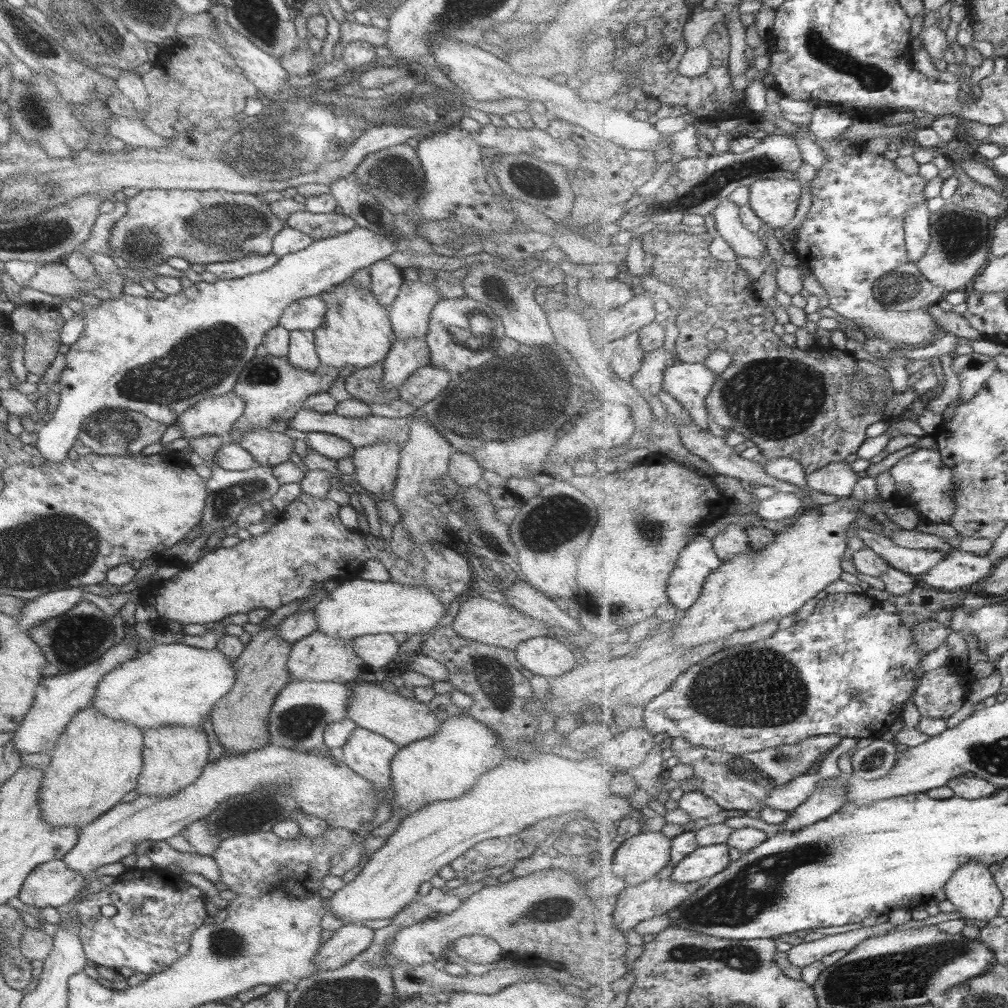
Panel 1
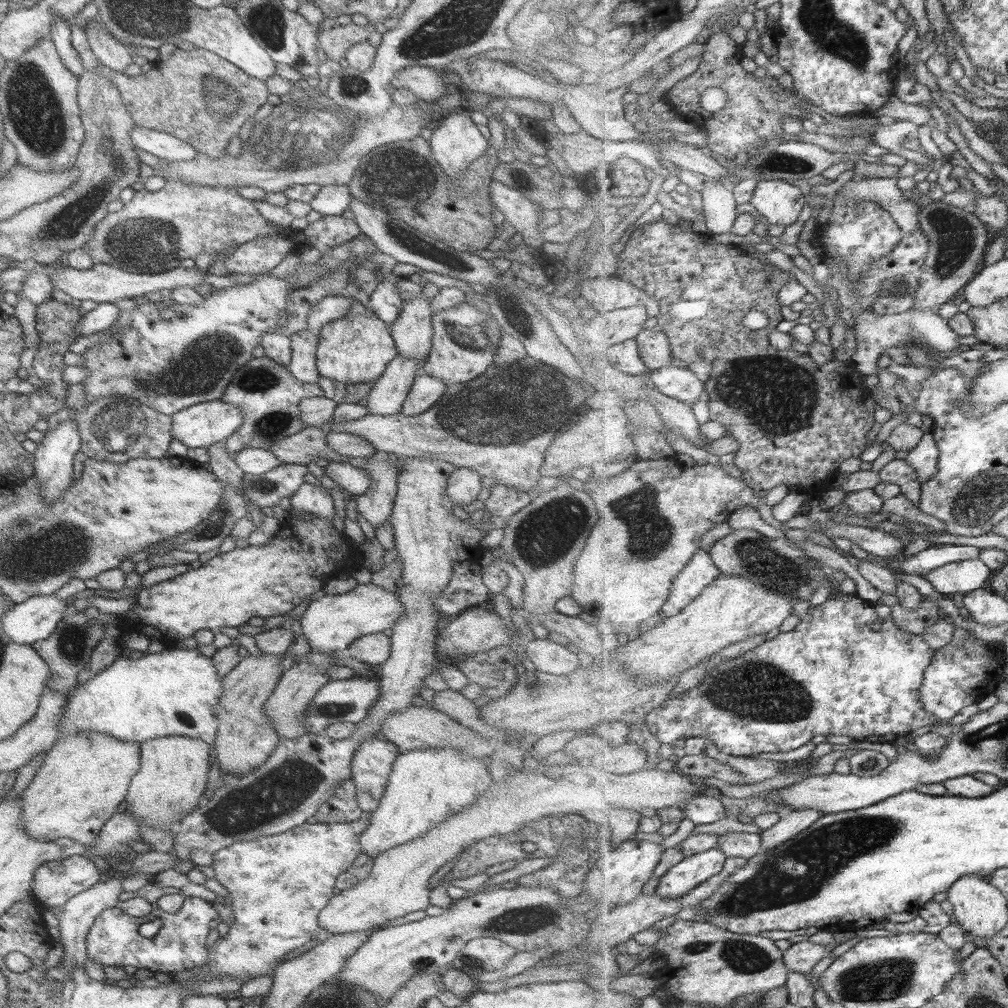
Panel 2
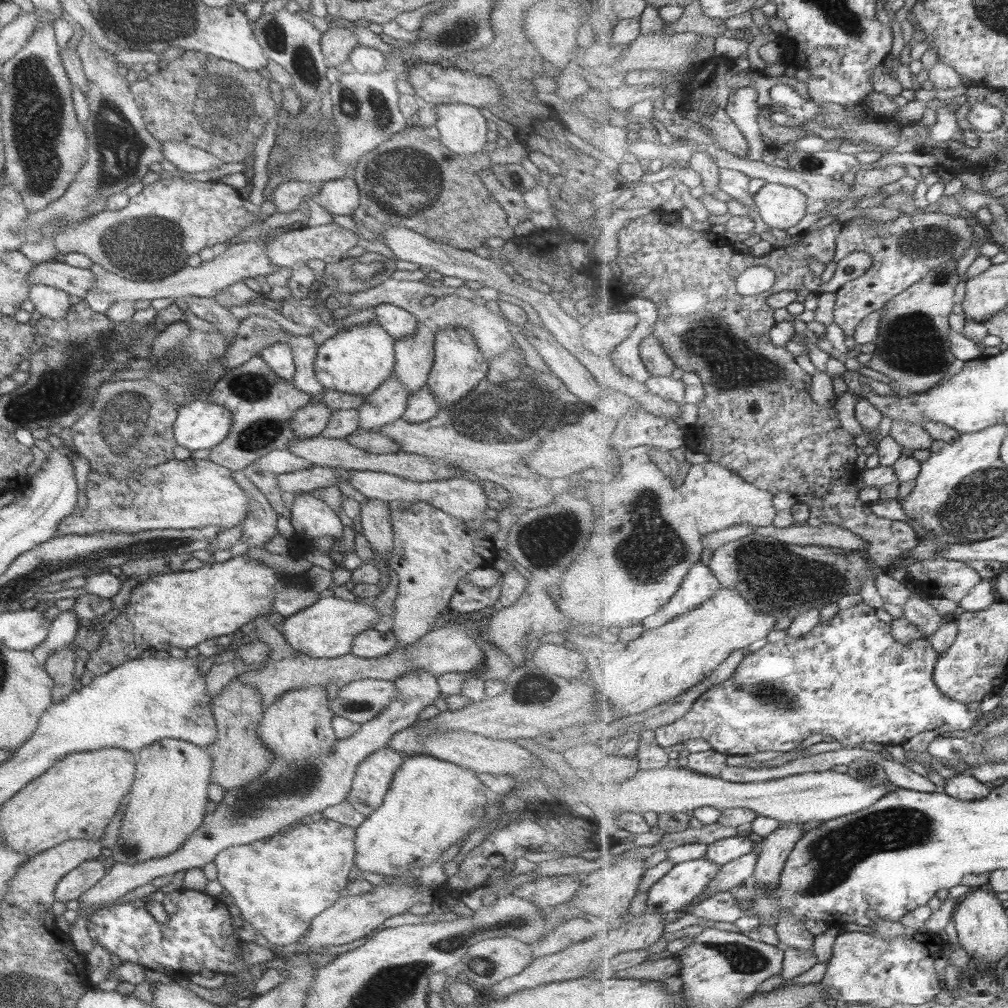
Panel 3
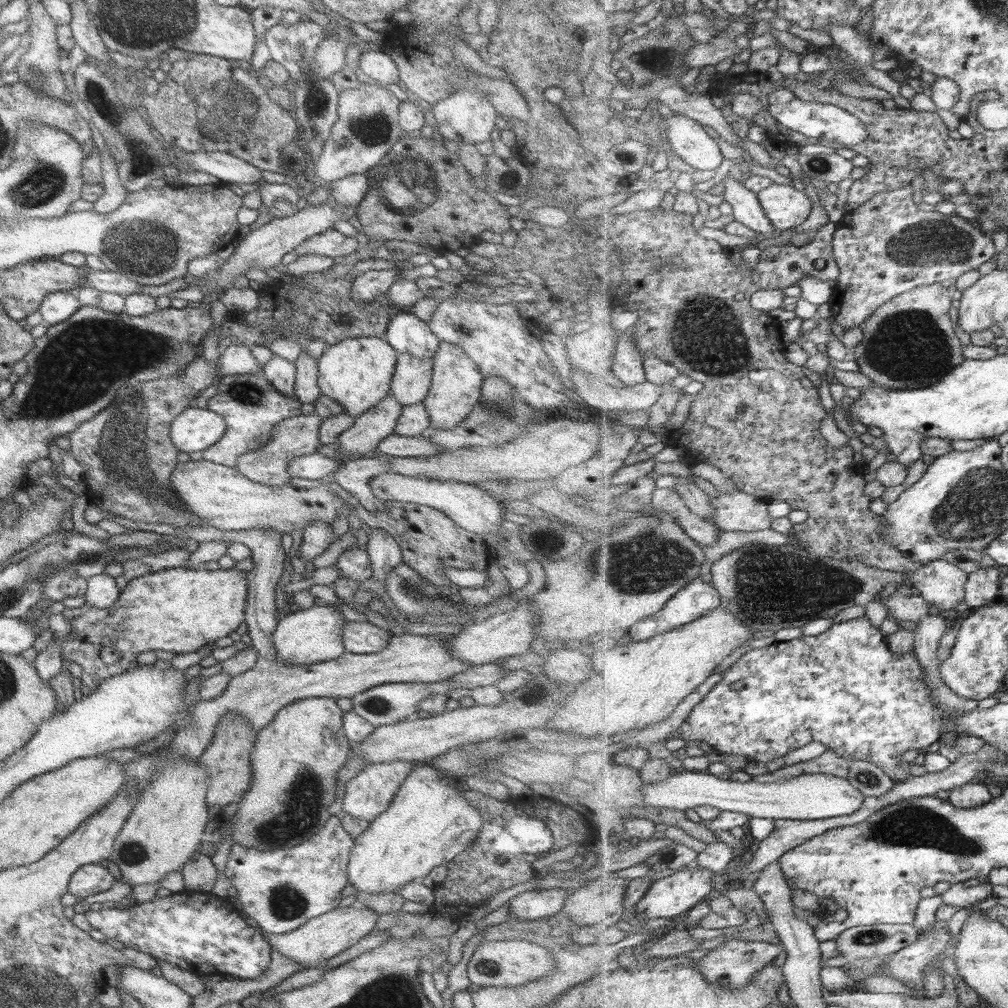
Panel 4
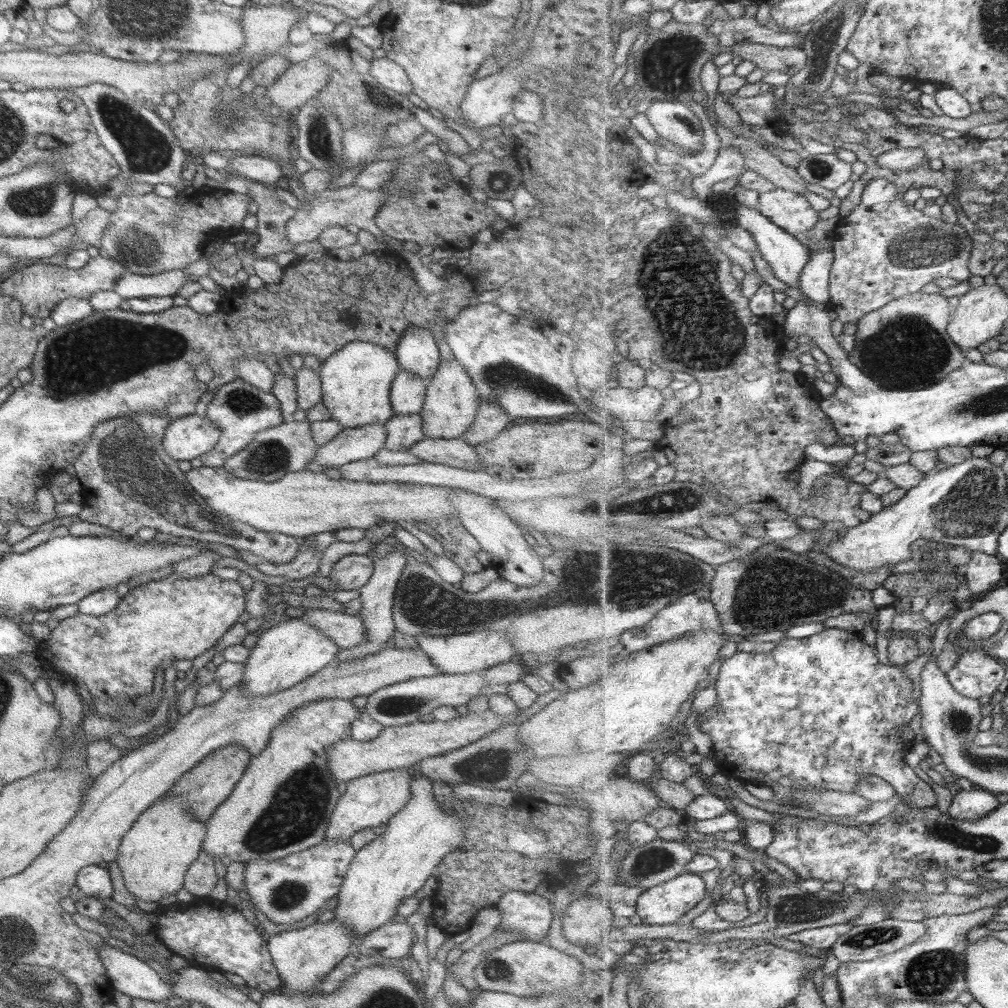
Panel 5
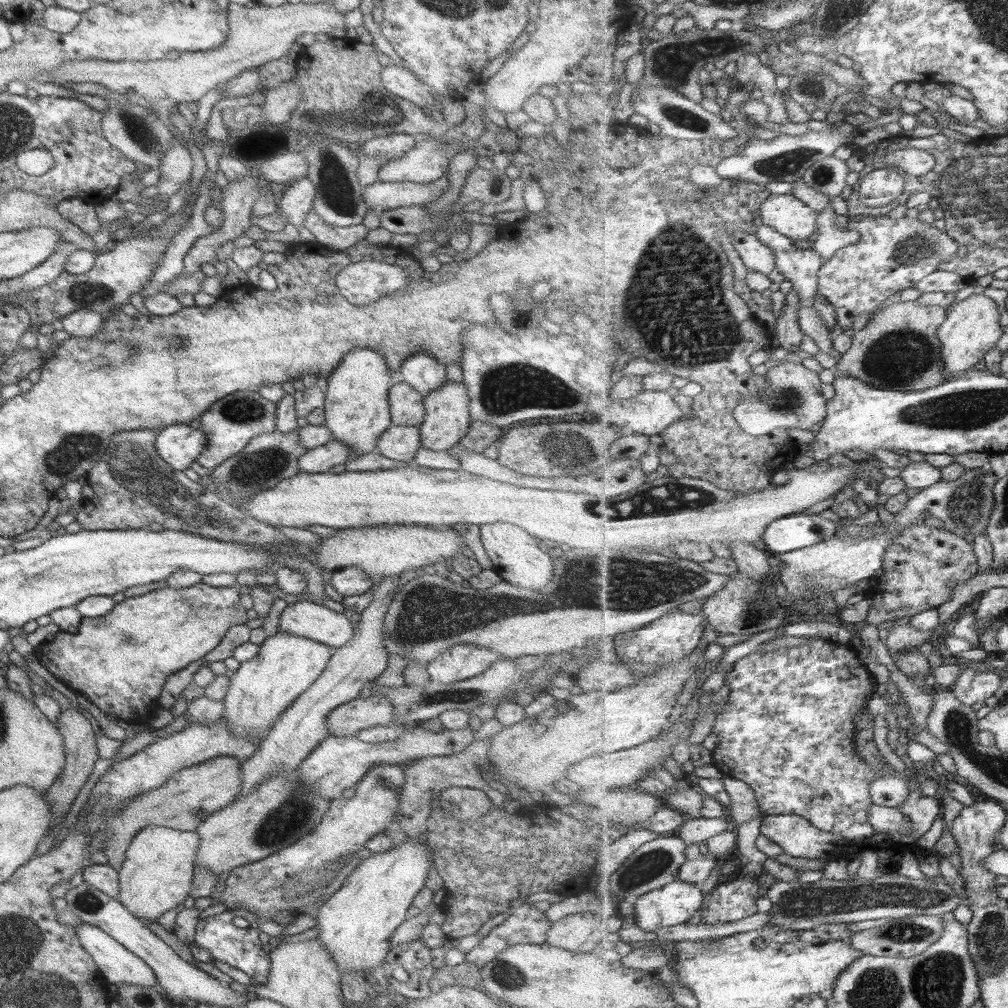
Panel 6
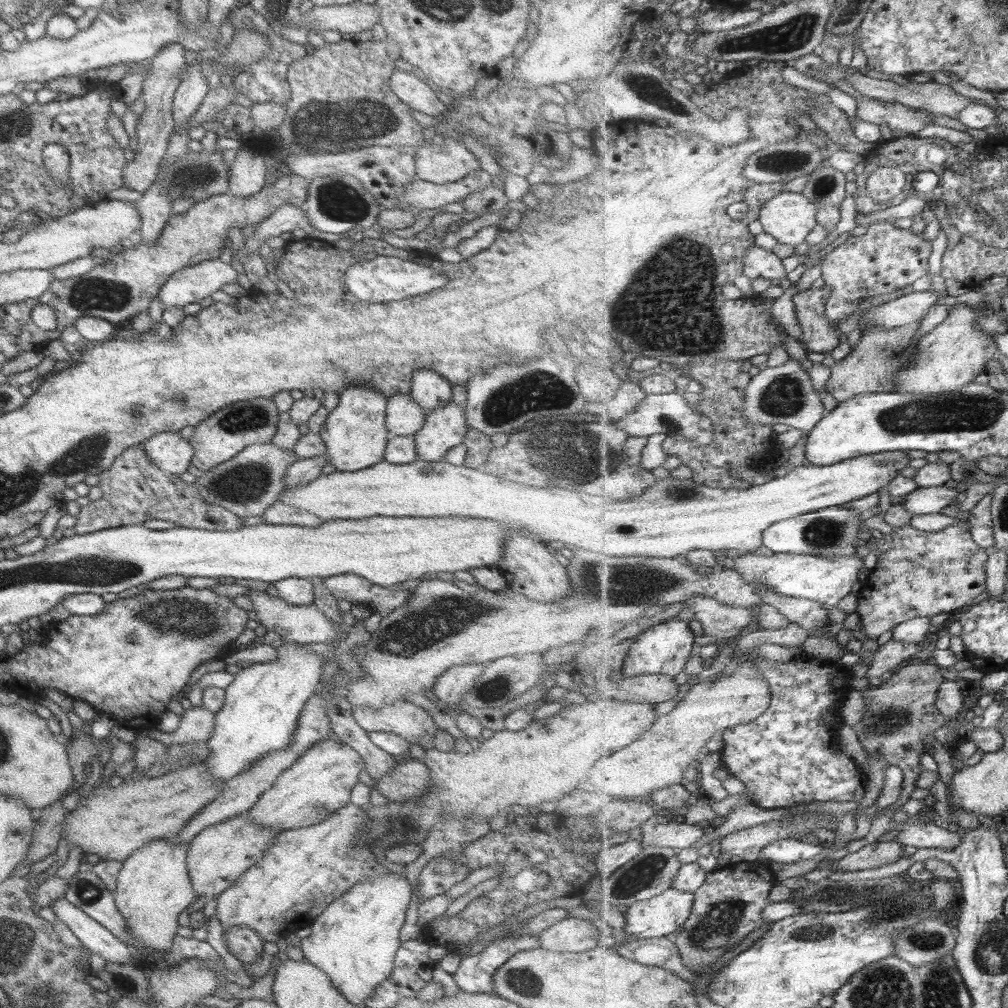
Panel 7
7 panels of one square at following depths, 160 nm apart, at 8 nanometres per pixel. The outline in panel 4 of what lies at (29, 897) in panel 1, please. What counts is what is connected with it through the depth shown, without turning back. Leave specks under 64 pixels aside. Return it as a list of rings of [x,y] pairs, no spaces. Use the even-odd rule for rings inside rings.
[[[98,863],[80,866],[71,875],[66,892],[77,900],[107,890],[115,879],[107,869]]]

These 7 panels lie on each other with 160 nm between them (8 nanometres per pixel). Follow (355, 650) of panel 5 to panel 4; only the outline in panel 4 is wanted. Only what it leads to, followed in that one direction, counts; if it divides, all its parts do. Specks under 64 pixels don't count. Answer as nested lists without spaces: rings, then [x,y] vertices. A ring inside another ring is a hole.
[[[379,528],[367,530],[366,553],[371,569],[371,578],[383,585],[385,576],[402,562],[399,545],[394,538]]]

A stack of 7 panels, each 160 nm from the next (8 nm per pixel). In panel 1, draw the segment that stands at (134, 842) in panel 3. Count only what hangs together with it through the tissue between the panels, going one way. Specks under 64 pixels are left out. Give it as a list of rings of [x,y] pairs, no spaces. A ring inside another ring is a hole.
[[[160,726],[142,732],[142,768],[137,776],[136,795],[171,797],[191,785],[207,765],[208,747],[205,733],[200,728]]]

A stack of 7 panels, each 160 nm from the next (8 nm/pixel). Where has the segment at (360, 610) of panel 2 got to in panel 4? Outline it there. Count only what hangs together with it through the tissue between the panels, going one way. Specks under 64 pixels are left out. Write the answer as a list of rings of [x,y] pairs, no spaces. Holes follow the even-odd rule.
[[[311,605],[307,609],[288,612],[278,619],[272,632],[271,642],[276,660],[284,664],[299,666],[327,662],[341,656],[344,648],[341,642],[341,627],[345,622],[335,609],[325,605]]]

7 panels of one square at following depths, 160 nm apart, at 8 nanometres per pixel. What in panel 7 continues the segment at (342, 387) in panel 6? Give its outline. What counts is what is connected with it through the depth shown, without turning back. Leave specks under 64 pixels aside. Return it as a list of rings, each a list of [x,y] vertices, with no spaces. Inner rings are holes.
[[[348,386],[338,393],[338,403],[325,417],[319,437],[325,445],[324,457],[337,472],[353,472],[379,462],[389,438],[384,425],[387,398],[368,386]]]

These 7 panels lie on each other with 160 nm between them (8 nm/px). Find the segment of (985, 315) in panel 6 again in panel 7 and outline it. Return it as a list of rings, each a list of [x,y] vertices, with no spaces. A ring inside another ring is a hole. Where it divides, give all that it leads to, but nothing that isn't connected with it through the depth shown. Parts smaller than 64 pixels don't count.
[[[957,304],[951,310],[949,318],[929,332],[919,341],[919,354],[917,362],[913,360],[911,366],[905,368],[905,372],[897,374],[895,392],[907,394],[943,394],[955,392],[972,382],[986,371],[986,366],[997,356],[1004,356],[995,339],[991,339],[983,329],[975,327],[977,314],[974,307],[966,304]]]

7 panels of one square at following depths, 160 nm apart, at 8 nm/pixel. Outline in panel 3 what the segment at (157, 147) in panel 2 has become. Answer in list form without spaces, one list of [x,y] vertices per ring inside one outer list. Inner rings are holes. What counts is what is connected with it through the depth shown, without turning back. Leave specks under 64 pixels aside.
[[[166,140],[160,142],[163,158],[175,166],[176,170],[189,174],[209,172],[222,165],[222,162],[204,150],[189,146],[186,142]]]

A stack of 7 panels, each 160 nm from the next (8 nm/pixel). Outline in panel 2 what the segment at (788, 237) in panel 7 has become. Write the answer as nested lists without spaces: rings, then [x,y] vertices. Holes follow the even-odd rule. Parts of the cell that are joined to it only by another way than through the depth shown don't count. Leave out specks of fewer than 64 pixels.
[[[764,178],[758,181],[750,204],[770,224],[788,227],[799,220],[805,208],[805,192],[789,181]]]

